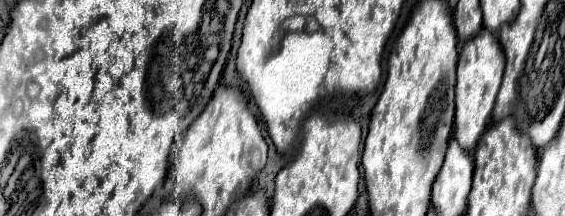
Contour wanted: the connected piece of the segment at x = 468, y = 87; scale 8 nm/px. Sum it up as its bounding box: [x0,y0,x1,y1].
[454,29,504,151]

